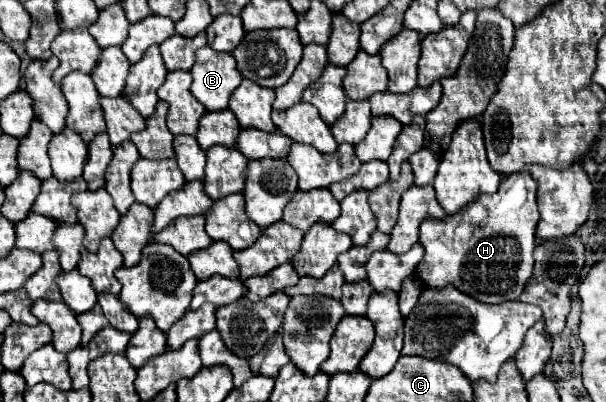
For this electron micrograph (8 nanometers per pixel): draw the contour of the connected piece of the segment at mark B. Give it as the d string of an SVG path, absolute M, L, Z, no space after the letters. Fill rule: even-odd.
M208 46L198 50L192 74L192 94L208 112L226 110L230 96L244 80L236 68L236 60L228 52L216 52Z

